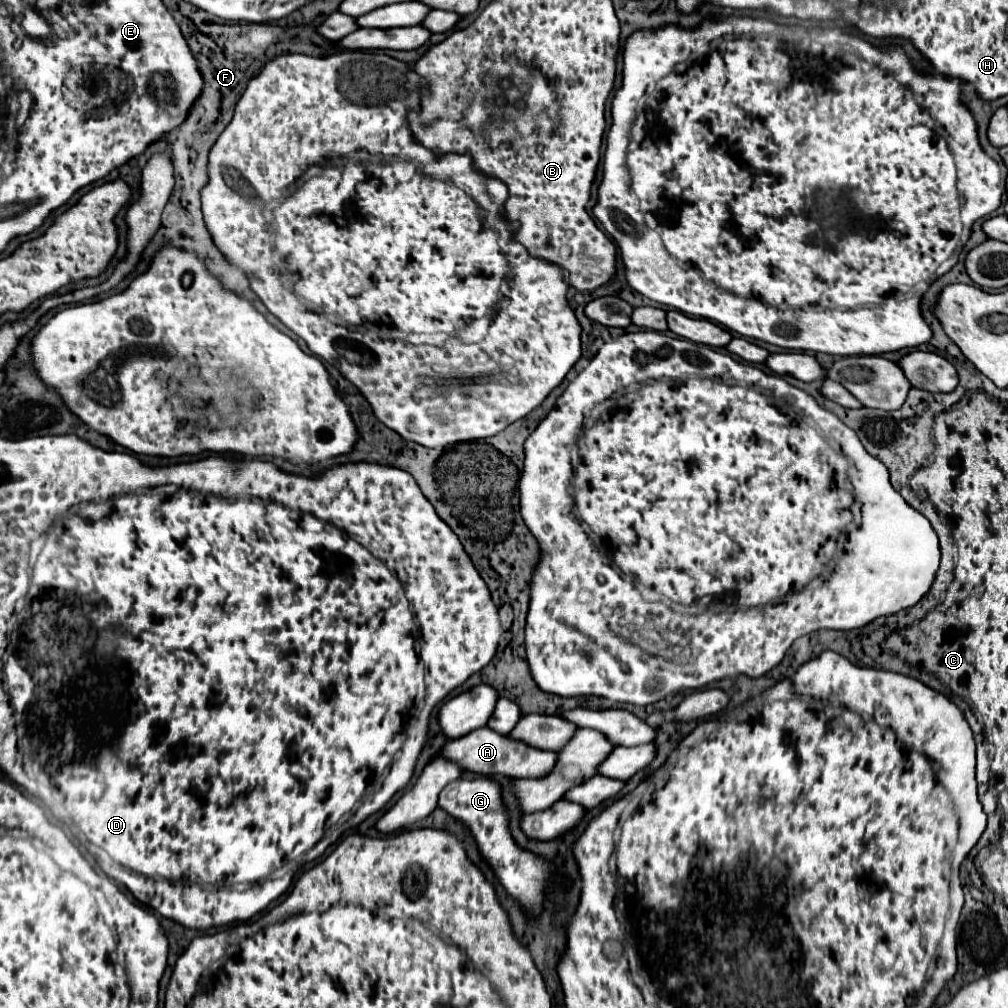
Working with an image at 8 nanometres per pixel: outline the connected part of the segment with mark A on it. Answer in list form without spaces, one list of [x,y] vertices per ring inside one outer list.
[[[477,728],[467,736],[461,736],[457,740],[451,740],[441,754],[453,762],[457,762],[463,770],[485,774],[485,776],[511,776],[511,778],[545,778],[553,772],[553,766],[557,764],[559,754],[553,750],[539,750],[533,748],[521,740],[513,740],[509,736],[503,736],[491,728]]]

